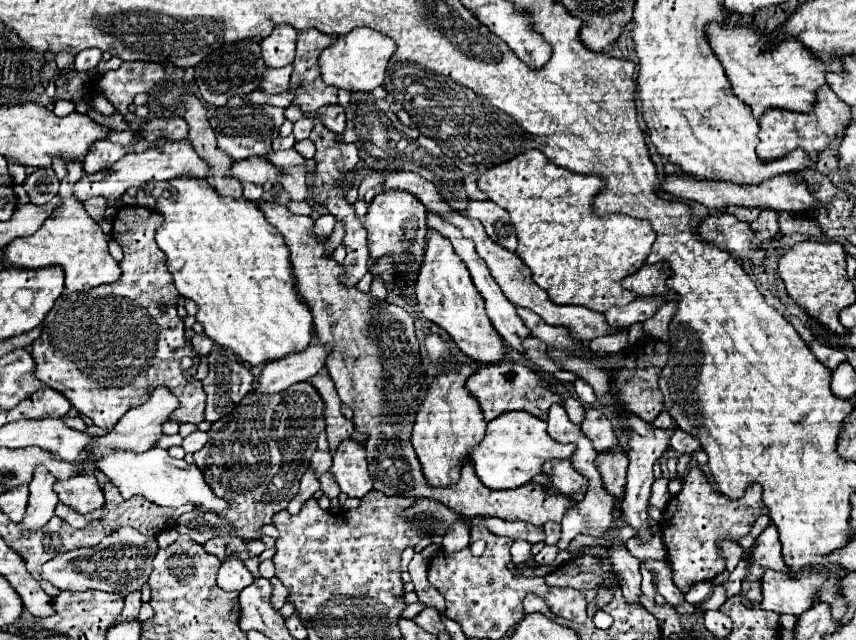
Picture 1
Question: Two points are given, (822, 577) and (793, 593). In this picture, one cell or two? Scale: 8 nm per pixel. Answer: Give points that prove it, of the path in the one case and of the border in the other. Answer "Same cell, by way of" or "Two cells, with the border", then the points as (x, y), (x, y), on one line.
Same cell, by way of (807, 592)

